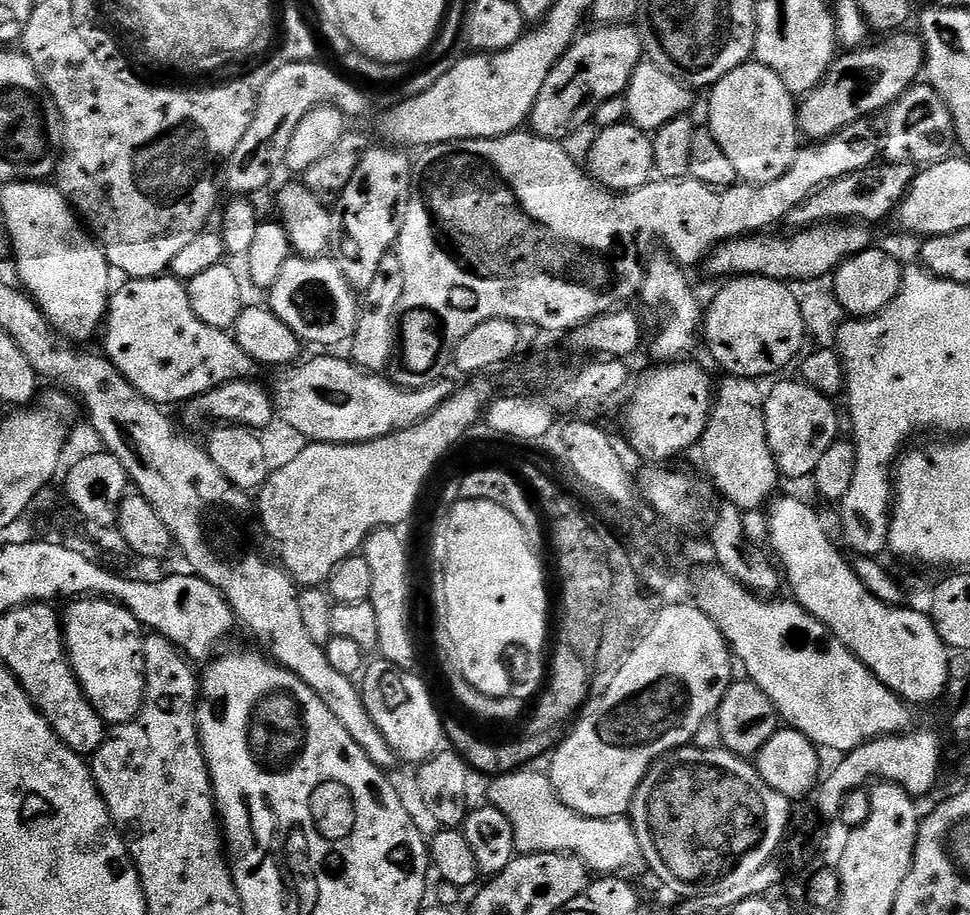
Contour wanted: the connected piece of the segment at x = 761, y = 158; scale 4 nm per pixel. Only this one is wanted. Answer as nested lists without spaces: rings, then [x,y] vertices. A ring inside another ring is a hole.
[[[749,62],[730,70],[726,78],[712,85],[708,96],[707,131],[726,150],[726,158],[730,158],[737,177],[746,184],[765,184],[774,182],[774,178],[782,178],[790,166],[794,166],[794,158],[802,147],[802,133],[798,119],[798,100],[793,96],[786,82],[778,78],[778,74],[770,66]]]

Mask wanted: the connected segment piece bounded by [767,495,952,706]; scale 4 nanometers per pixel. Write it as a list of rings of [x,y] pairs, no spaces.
[[[782,496],[773,499],[767,509],[768,536],[772,539],[772,548],[777,556],[775,559],[786,577],[787,587],[788,584],[792,587],[791,599],[803,606],[814,618],[818,618],[818,622],[825,624],[876,675],[878,682],[882,682],[882,686],[889,688],[905,704],[917,706],[934,703],[948,688],[948,679],[952,676],[952,660],[948,657],[950,649],[942,642],[931,615],[927,611],[915,612],[909,606],[887,604],[874,598],[874,594],[862,586],[849,557],[844,557],[836,549],[819,514],[804,500]]]

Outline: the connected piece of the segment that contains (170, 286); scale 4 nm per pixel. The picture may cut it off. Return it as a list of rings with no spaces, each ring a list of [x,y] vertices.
[[[171,274],[156,277],[155,280],[129,279],[122,288],[117,287],[109,299],[108,315],[102,330],[104,336],[104,354],[115,368],[137,388],[147,400],[153,400],[161,406],[192,400],[196,396],[206,394],[223,384],[235,380],[247,380],[255,377],[258,365],[242,346],[238,346],[235,335],[231,331],[214,326],[206,326],[198,314],[194,314],[194,306],[190,306],[190,298],[185,281],[177,280]]]

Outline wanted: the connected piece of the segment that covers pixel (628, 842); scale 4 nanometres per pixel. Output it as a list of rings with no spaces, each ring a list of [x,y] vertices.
[[[517,770],[497,776],[488,788],[487,803],[502,810],[514,826],[514,842],[520,854],[530,852],[567,852],[583,860],[596,874],[620,874],[623,868],[641,867],[642,857],[631,819],[611,816],[605,820],[590,818],[570,810],[556,797],[551,779],[540,772]]]

